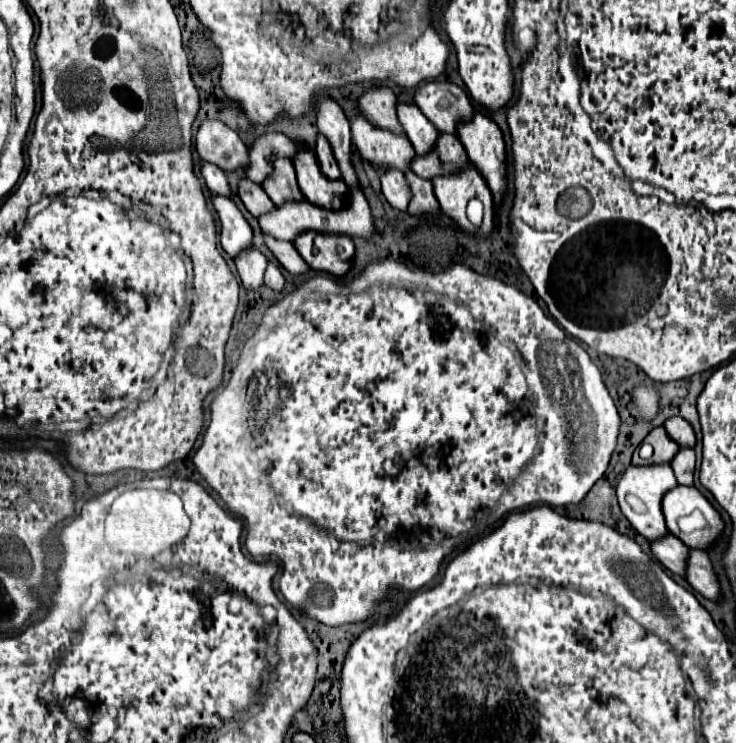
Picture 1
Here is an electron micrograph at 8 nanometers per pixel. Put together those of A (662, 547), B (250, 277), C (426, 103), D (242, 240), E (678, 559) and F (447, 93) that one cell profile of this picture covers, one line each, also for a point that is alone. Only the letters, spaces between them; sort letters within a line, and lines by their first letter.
A E
B
C F
D

